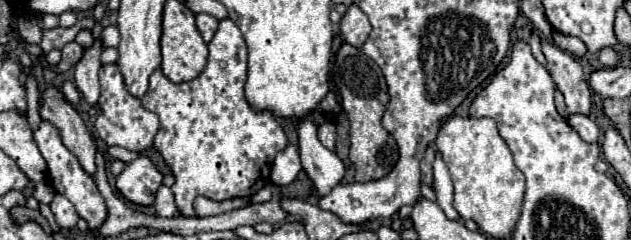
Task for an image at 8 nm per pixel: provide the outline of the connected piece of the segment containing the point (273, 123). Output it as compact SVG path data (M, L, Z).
M223 19L219 29L209 43L209 59L199 77L187 83L169 81L161 69L153 71L149 79L149 89L143 95L141 103L147 111L159 117L159 133L155 135L153 147L161 153L165 165L171 169L175 183L171 191L175 193L175 203L185 217L193 215L193 199L203 195L211 201L227 199L249 199L259 189L269 183L271 165L279 151L287 147L287 135L281 123L271 111L255 111L245 99L245 79L247 79L247 45L239 27L231 19Z

